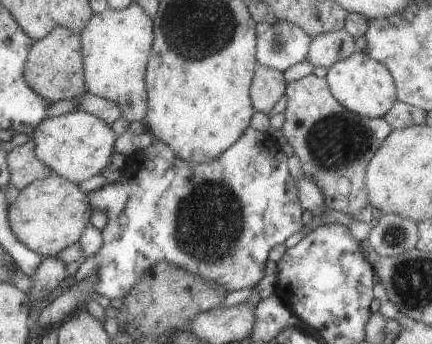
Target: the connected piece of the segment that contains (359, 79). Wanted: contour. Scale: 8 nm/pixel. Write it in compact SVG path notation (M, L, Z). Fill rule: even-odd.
M363 51L336 62L328 69L325 80L334 99L344 109L361 118L384 117L397 102L392 74L385 68L384 64L370 58Z

